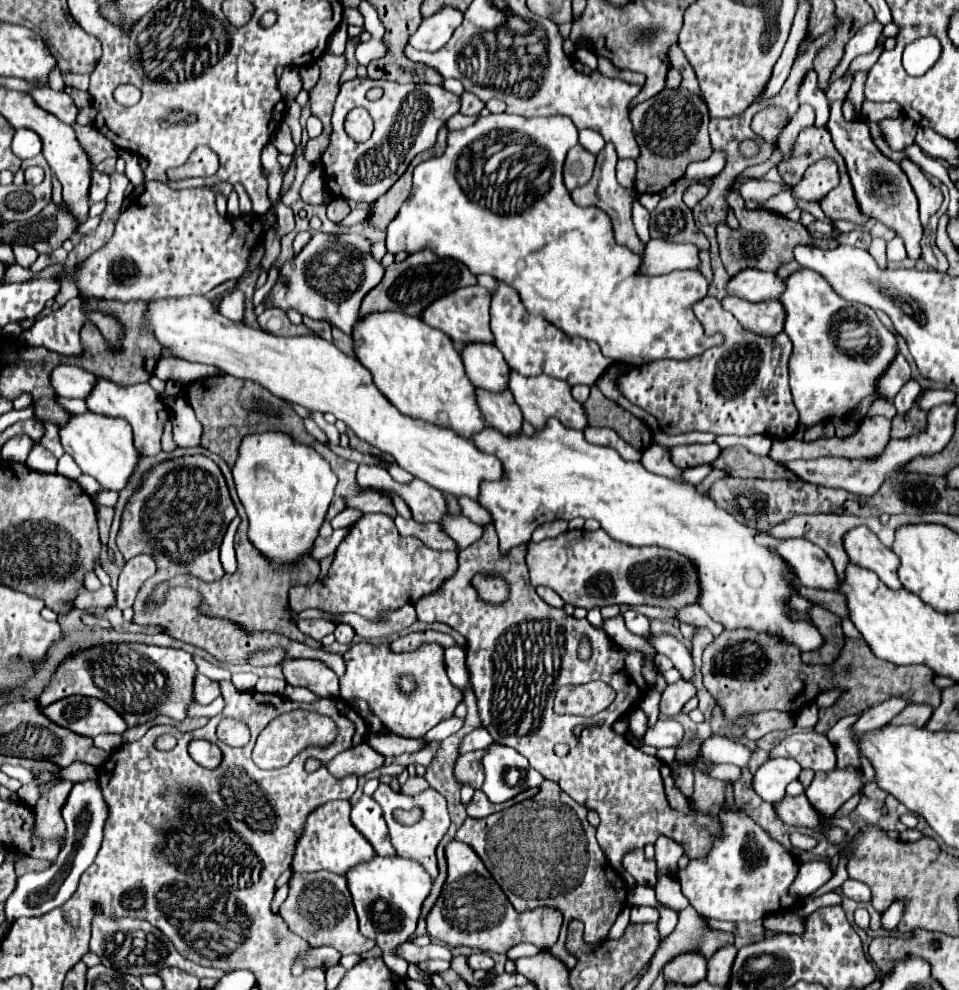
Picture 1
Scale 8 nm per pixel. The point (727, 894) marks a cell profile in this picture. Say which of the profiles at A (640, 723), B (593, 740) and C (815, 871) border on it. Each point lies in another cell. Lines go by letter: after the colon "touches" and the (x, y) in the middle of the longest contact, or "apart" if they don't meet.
A: apart
B: touches (712, 840)
C: touches (792, 884)

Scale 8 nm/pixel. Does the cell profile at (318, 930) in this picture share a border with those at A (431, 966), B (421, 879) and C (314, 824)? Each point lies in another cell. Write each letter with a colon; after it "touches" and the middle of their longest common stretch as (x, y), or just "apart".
A: apart
B: touches (356, 914)
C: touches (320, 870)

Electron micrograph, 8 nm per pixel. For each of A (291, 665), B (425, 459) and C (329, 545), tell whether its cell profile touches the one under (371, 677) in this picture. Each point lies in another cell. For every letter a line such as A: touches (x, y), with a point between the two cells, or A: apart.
A: touches (339, 687)
B: apart
C: apart

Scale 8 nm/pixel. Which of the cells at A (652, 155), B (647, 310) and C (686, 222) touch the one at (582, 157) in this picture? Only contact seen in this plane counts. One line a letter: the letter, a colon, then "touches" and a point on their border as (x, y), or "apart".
A: apart
B: touches (563, 167)
C: apart

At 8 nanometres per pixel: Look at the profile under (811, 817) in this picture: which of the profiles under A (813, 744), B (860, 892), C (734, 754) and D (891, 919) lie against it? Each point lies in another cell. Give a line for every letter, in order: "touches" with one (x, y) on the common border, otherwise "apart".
A: apart
B: apart
C: apart
D: apart

